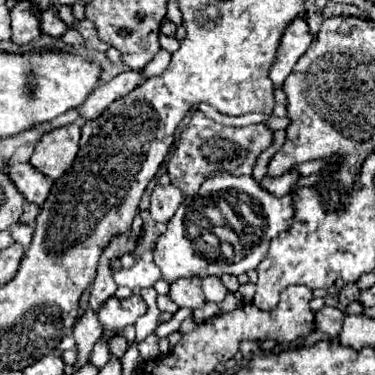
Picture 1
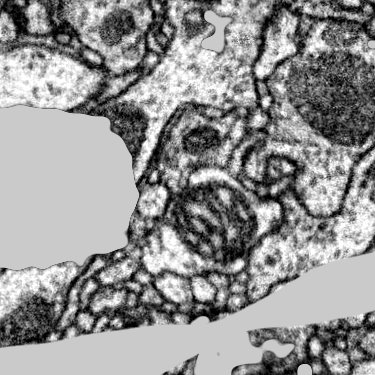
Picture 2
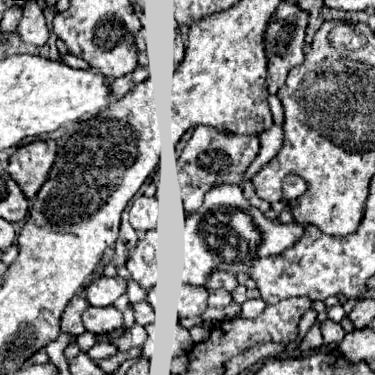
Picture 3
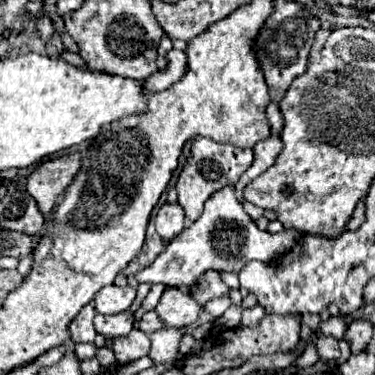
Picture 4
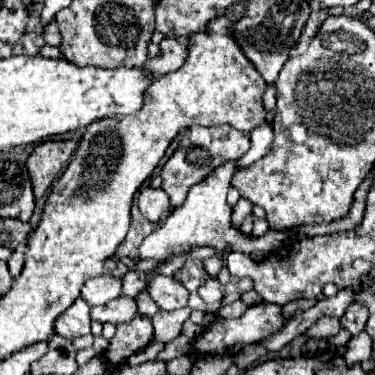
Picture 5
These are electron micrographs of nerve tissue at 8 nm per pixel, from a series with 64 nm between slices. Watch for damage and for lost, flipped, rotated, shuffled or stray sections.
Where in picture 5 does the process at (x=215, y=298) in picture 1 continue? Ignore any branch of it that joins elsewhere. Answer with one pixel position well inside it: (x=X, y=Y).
(x=211, y=292)

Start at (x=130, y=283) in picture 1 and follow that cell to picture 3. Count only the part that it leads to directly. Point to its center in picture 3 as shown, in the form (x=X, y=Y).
(x=105, y=290)

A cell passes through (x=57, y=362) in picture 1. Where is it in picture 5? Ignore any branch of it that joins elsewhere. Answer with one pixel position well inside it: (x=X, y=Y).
(x=61, y=360)

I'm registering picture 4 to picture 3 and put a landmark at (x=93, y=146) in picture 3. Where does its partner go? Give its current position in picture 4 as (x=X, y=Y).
(x=116, y=153)

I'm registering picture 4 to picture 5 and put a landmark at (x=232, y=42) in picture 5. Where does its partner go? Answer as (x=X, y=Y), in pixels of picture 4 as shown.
(x=238, y=50)

